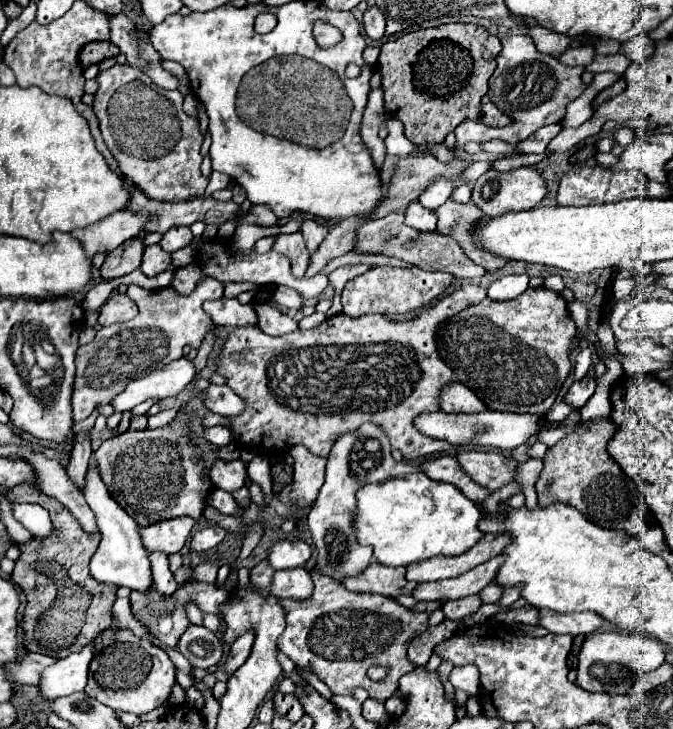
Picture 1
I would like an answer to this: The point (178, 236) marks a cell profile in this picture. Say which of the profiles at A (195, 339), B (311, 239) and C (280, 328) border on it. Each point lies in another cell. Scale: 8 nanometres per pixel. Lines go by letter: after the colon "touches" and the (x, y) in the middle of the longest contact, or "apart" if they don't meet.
A: apart
B: apart
C: apart

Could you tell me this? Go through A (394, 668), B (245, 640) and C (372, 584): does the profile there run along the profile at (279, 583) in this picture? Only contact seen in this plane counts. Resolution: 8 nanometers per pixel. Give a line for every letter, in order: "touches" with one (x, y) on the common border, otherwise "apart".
A: touches (305, 597)
B: apart
C: apart

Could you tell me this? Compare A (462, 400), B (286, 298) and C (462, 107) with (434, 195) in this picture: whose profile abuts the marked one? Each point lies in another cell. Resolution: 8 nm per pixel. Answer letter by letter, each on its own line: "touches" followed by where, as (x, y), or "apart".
A: apart
B: apart
C: apart

